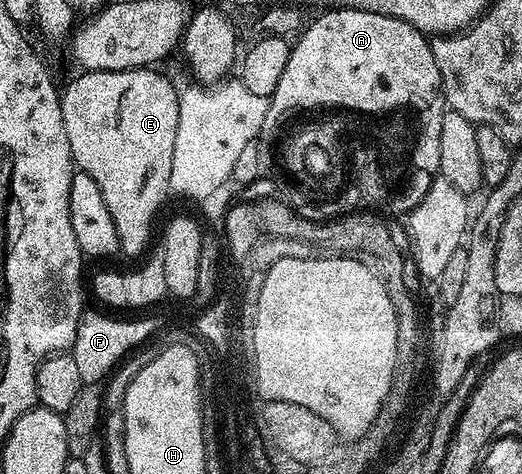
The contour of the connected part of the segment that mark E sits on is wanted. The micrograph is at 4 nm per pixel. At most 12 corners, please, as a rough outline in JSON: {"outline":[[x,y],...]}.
{"outline":[[83,71],[59,104],[124,256],[151,239],[180,92]]}

